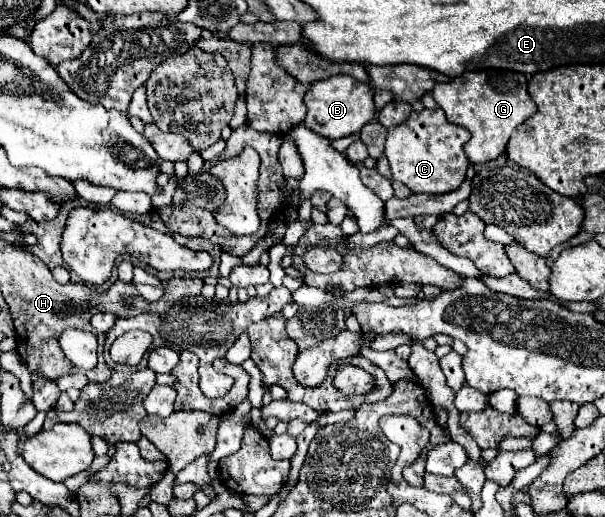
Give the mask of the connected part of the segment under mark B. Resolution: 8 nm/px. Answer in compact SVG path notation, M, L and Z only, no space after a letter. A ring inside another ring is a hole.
M332 76L326 80L314 82L304 96L304 104L308 108L304 118L306 128L310 128L312 132L328 140L336 140L336 138L344 138L360 132L362 126L372 120L376 110L372 88L368 84L362 84L360 80L354 80L352 76Z

